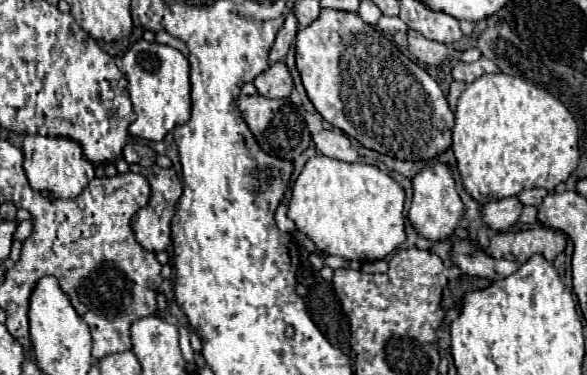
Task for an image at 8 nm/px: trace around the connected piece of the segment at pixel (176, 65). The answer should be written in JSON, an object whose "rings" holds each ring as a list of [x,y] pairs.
{"rings":[[[139,40],[123,56],[123,76],[129,82],[129,96],[137,114],[129,126],[131,136],[145,140],[163,140],[163,136],[179,124],[185,124],[191,116],[191,84],[189,84],[189,60],[171,46]]]}

